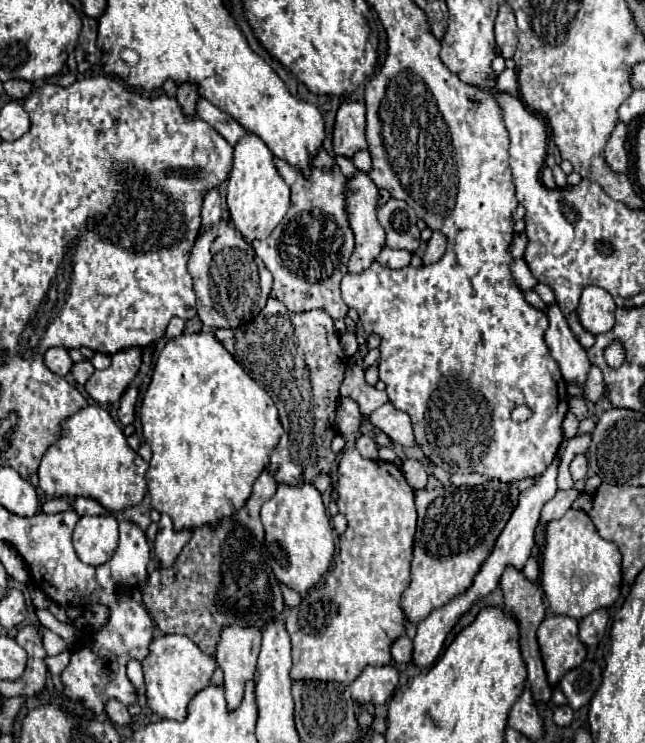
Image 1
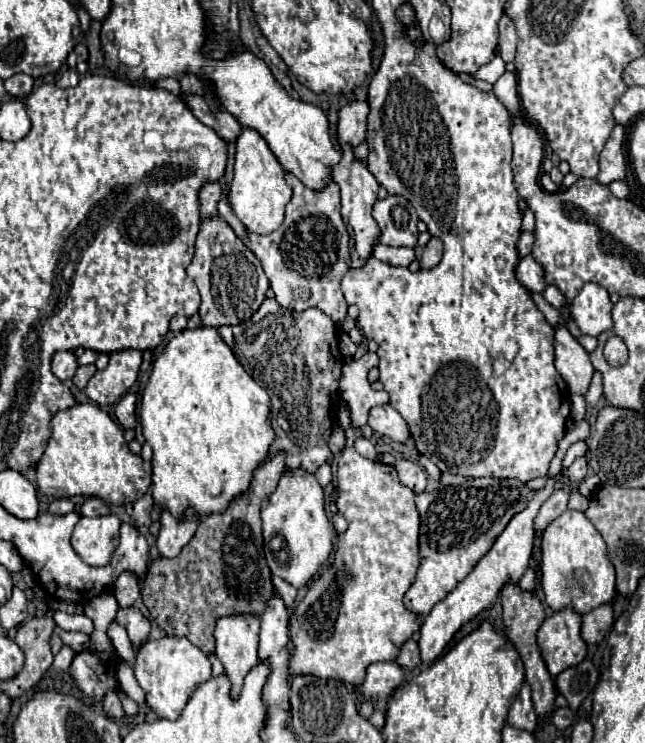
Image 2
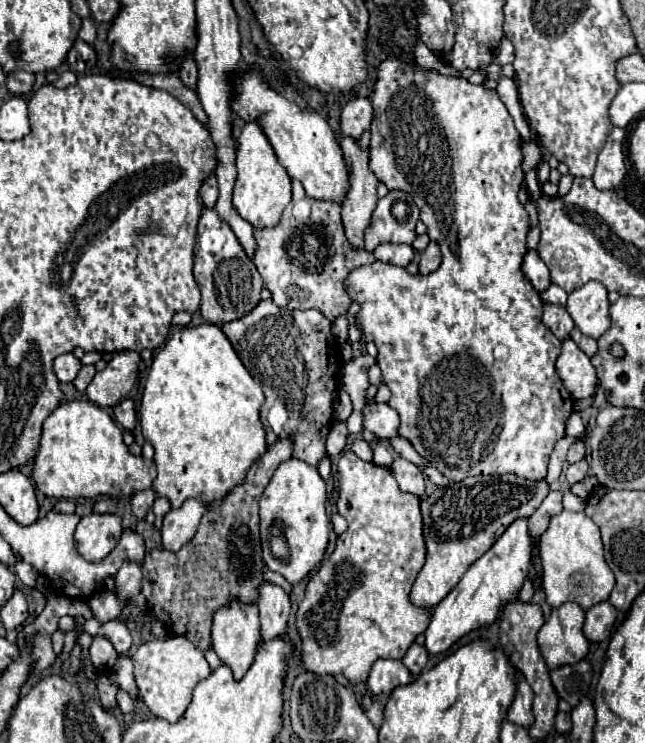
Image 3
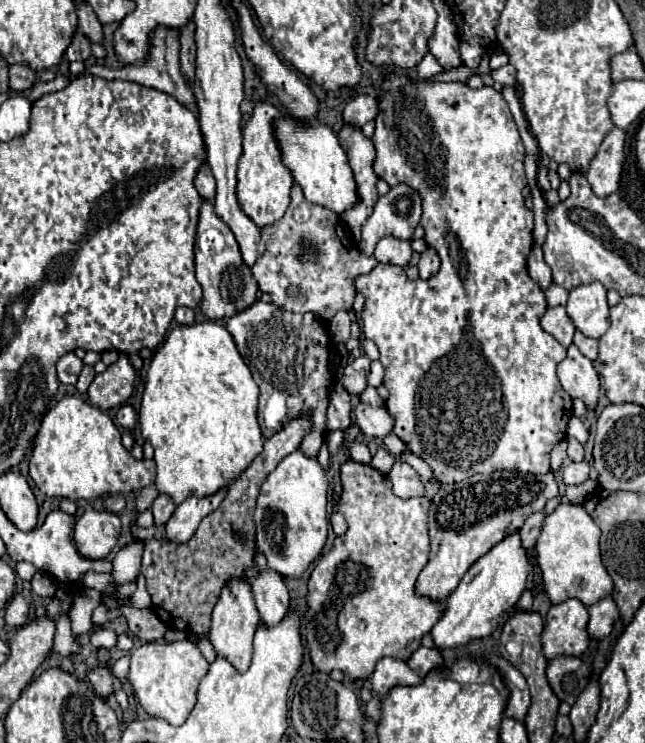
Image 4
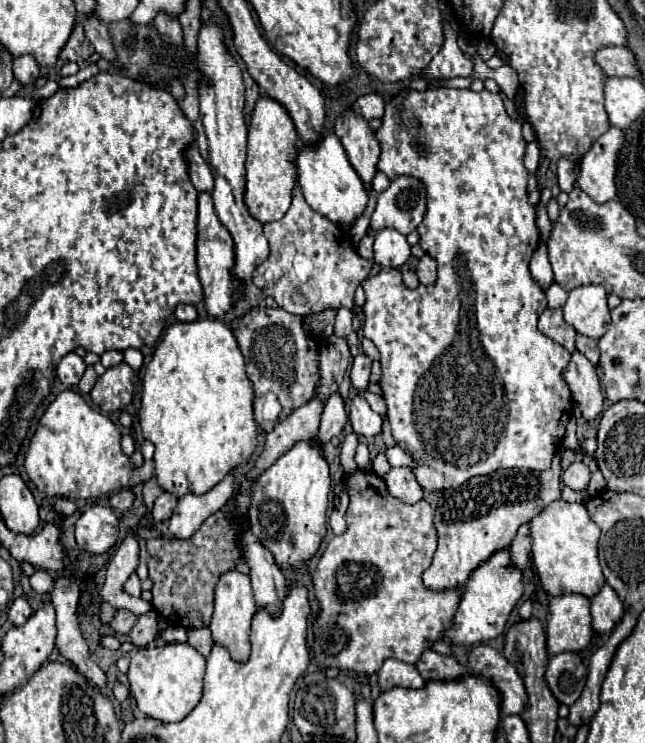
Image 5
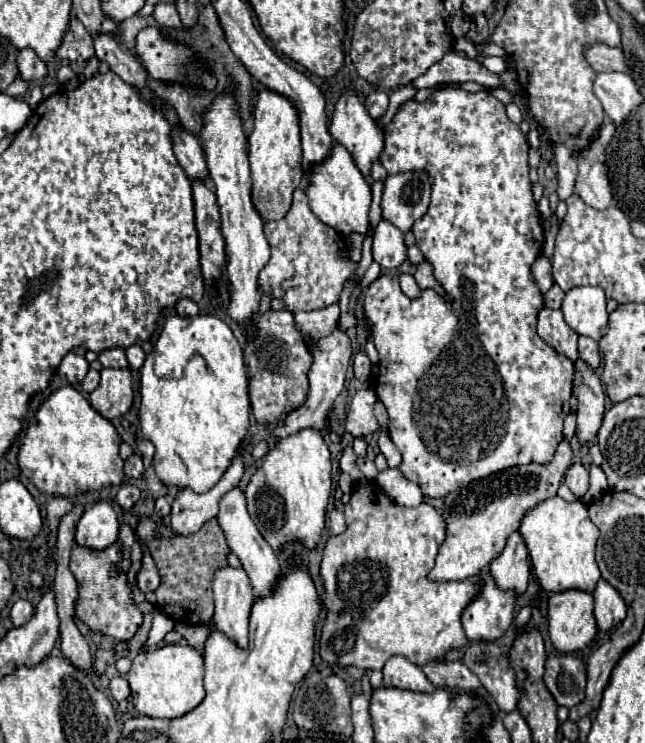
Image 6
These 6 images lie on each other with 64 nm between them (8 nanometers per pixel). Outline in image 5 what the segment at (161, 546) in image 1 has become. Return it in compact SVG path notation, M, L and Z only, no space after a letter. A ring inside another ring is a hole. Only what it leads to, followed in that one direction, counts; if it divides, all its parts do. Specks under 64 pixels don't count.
M228 474L218 486L214 486L210 492L196 496L196 494L186 494L178 500L178 506L168 522L168 530L174 538L190 538L200 524L218 512L228 498L234 492L234 474Z

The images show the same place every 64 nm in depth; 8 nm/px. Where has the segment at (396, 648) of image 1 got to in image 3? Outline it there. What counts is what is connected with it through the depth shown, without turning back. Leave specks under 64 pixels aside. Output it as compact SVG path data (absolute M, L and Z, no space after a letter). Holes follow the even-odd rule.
M414 642L414 644L408 648L406 656L402 658L402 664L404 664L414 676L418 676L418 674L422 672L422 668L428 664L428 654L426 654L426 650L424 650L420 644Z

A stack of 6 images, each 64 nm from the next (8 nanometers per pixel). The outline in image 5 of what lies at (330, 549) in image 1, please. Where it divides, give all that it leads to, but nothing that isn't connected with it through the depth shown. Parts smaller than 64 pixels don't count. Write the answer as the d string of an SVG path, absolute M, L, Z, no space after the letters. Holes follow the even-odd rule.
M310 440L292 446L258 478L252 490L252 506L248 512L250 526L258 542L272 552L282 570L296 570L318 552L326 534L328 492L328 462L320 456L320 444L310 444Z

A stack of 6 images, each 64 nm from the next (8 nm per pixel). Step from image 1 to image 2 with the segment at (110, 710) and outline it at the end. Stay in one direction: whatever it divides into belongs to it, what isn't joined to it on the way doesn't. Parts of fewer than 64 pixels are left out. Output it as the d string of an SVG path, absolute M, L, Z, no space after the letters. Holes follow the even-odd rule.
M108 692L102 704L104 704L106 716L110 716L112 720L118 720L118 718L124 718L126 716L124 714L124 708L122 708L122 702L120 702L120 698L118 698L116 692Z

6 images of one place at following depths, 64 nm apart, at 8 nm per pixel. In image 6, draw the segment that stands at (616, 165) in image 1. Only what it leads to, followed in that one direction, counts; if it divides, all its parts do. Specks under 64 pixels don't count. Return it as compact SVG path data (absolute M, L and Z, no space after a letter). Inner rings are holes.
M608 122L597 139L578 156L578 176L574 194L578 194L588 206L604 210L612 204L612 188L608 180L606 150L616 138L616 126Z

